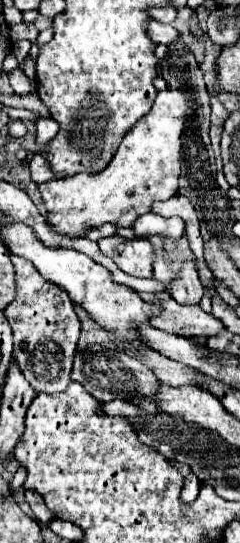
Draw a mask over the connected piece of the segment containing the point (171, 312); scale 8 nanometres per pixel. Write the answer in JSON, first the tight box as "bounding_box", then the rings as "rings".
{"bounding_box":[140,293,224,337],"rings":[[[140,293],[142,299],[148,299],[150,303],[162,305],[162,315],[154,317],[152,323],[154,327],[174,333],[174,335],[204,335],[204,337],[214,337],[218,335],[224,327],[220,319],[214,319],[212,313],[202,311],[200,305],[180,305],[172,299],[170,293]]]}

